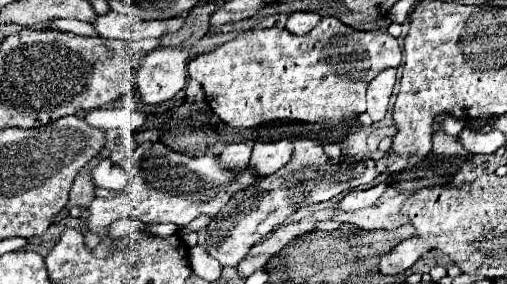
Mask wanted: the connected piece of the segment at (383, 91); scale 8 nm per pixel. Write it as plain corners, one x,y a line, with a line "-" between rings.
383,70
367,88
367,114
373,122
379,122
387,114
387,104
391,98
391,90
395,84
395,70

